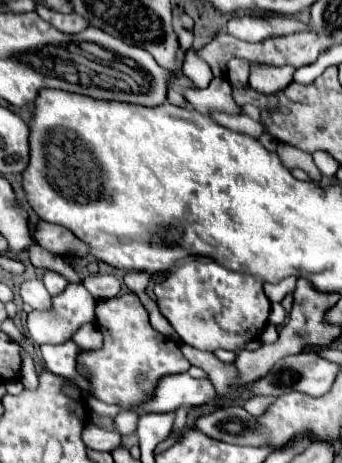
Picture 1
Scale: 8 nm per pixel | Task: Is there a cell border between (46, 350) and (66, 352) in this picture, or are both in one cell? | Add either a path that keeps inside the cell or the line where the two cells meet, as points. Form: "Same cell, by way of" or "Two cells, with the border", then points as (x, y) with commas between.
Same cell, by way of (56, 355)

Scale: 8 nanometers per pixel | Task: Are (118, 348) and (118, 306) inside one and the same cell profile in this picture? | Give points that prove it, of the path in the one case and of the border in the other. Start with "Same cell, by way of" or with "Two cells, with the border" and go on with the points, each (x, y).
Same cell, by way of (117, 326)

